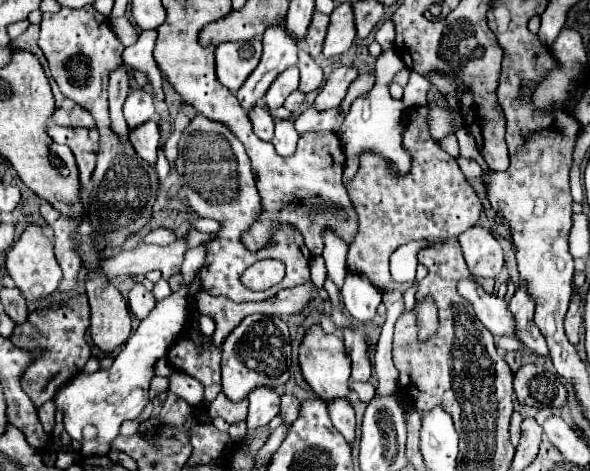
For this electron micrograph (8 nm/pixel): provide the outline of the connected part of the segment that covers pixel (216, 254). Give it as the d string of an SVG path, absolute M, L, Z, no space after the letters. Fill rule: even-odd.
M195 116L181 134L175 170L183 180L183 190L187 196L189 210L199 214L201 218L213 218L221 222L221 230L215 234L211 242L205 244L207 260L197 272L203 292L211 296L227 296L233 302L259 302L273 298L283 288L293 288L309 280L307 248L303 244L301 234L289 226L279 228L279 244L273 244L259 252L249 252L243 248L241 234L255 222L261 210L261 202L259 202L259 192L255 188L249 156L243 144L227 126L207 120L205 116ZM265 258L283 260L287 264L287 274L279 282L279 286L273 286L271 290L265 292L251 292L239 282L239 276L243 274L245 268Z

